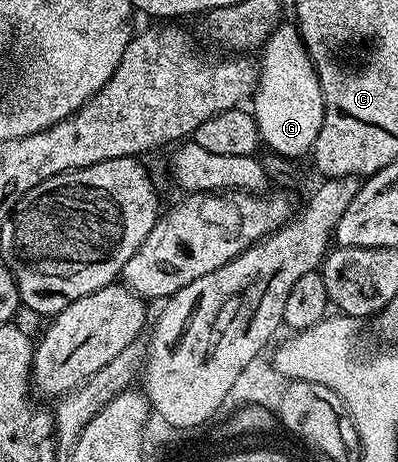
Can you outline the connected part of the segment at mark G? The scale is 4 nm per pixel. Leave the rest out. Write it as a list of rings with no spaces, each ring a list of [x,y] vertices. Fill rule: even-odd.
[[[293,24],[278,26],[273,35],[266,40],[265,45],[260,47],[260,54],[261,62],[259,58],[257,88],[253,91],[251,99],[251,113],[253,119],[257,121],[261,141],[272,153],[281,154],[287,159],[298,160],[297,158],[303,157],[304,154],[306,157],[313,149],[325,119],[323,88],[319,84],[317,70],[313,67],[313,56],[307,52],[297,27]]]

